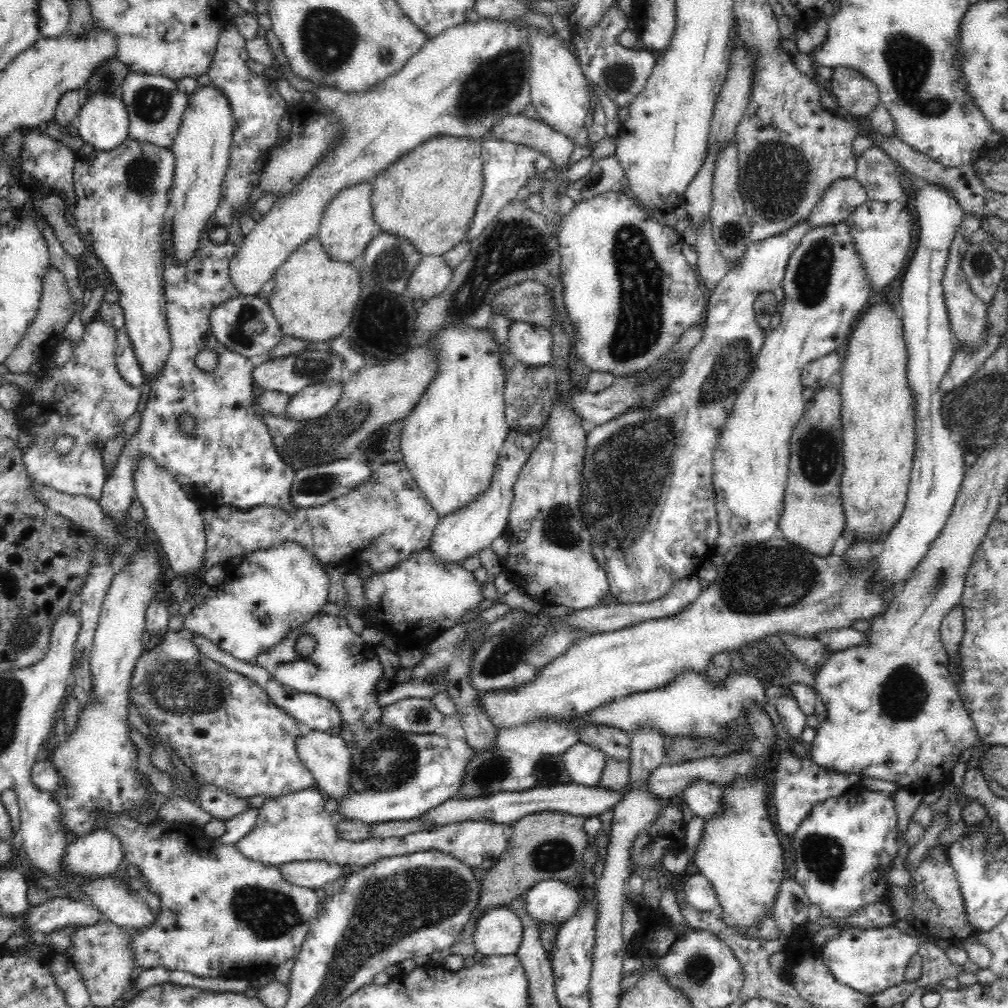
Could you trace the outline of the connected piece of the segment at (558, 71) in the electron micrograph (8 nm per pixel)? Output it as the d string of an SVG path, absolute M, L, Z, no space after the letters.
M529 24L525 26L525 34L529 42L531 103L536 107L538 117L552 129L570 137L576 144L592 150L587 129L588 114L592 114L594 97L575 56L556 34L543 33Z

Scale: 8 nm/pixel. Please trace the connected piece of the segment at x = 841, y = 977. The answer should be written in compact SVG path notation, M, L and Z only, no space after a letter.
M896 923L882 928L859 930L846 926L846 930L838 932L830 940L821 944L822 958L833 977L842 984L856 991L870 995L880 994L891 986L905 984L905 968L910 958L917 954L920 942L928 941L924 936L912 938L903 934Z

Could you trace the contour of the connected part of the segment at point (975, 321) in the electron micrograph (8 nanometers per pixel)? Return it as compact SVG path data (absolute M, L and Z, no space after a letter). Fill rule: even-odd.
M971 213L965 216L960 230L956 232L955 240L950 246L949 258L942 278L943 295L954 340L960 341L962 345L968 345L968 347L979 345L986 338L985 334L987 332L985 330L986 304L972 292L960 268L961 260L964 258L967 248L971 245L970 238L981 227L981 224L982 222L980 222L978 215L972 215Z

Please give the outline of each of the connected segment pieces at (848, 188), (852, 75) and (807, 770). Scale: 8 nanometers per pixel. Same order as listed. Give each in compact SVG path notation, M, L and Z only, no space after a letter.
M856 176L838 180L822 196L806 220L808 227L823 227L844 222L849 214L868 201L867 191Z
M834 67L832 76L824 83L836 97L837 105L859 118L867 118L880 102L876 83L848 67Z
M786 750L780 754L780 766L774 772L774 808L776 808L776 824L780 826L780 832L786 836L794 836L804 817L808 816L812 807L821 804L822 801L832 799L834 796L843 796L852 786L857 786L862 778L858 774L846 774L833 771L826 773L814 761L809 758L798 758L796 753Z

